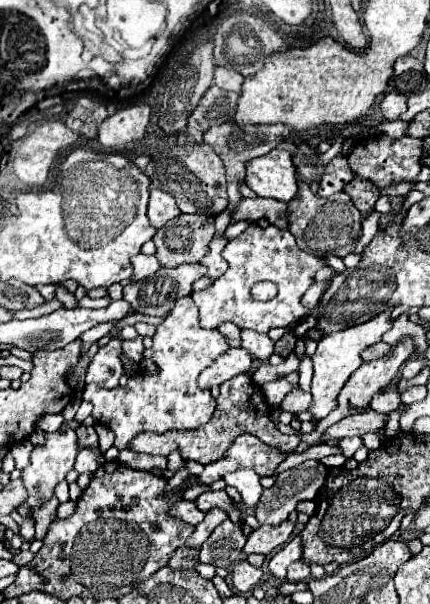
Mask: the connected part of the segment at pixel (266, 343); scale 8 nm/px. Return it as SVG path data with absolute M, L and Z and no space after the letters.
M243 331L241 345L261 363L269 363L269 355L273 353L273 341L267 335L261 335L257 331Z

